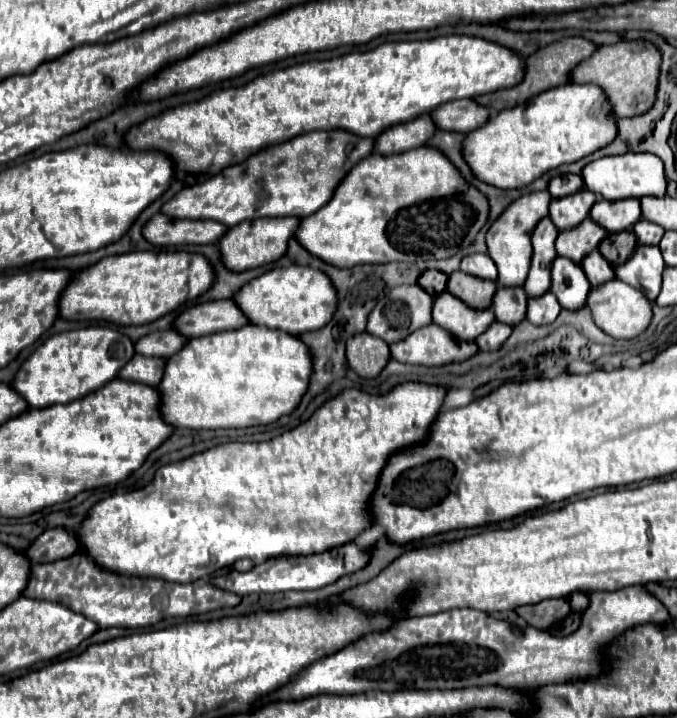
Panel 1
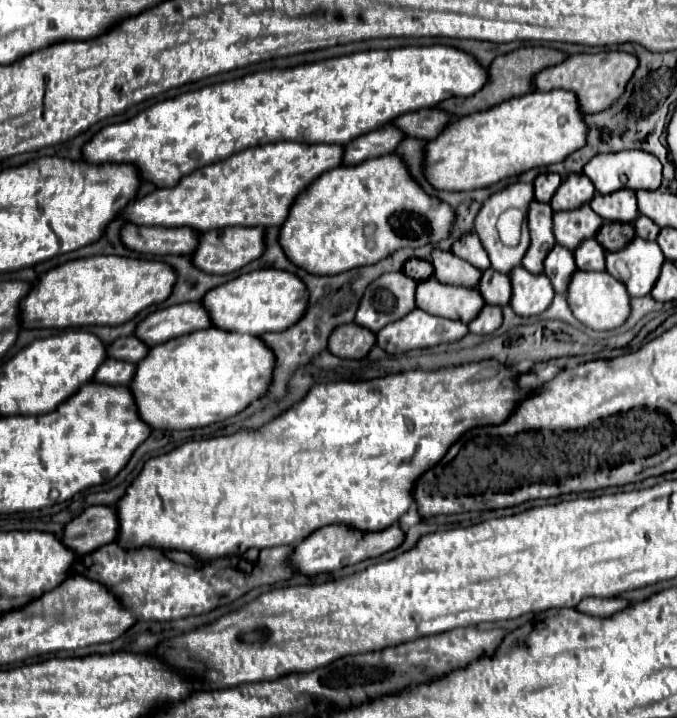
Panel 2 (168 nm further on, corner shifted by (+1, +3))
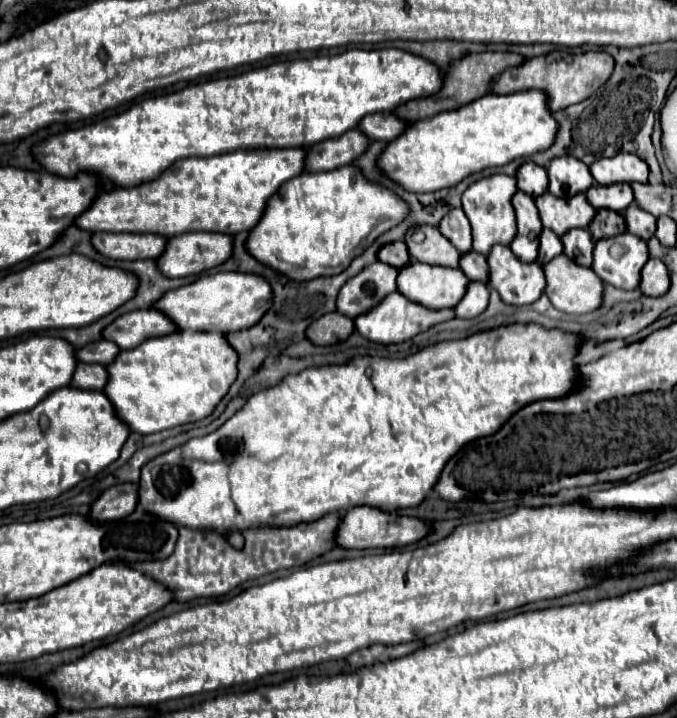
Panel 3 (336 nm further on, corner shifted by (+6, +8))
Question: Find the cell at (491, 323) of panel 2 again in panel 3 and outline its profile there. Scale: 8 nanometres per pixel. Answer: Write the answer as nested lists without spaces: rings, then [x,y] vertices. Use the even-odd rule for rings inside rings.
[[[471,282],[471,286],[467,288],[467,294],[455,306],[455,316],[457,318],[475,318],[475,316],[483,314],[487,306],[489,306],[489,288],[487,288],[487,284]]]

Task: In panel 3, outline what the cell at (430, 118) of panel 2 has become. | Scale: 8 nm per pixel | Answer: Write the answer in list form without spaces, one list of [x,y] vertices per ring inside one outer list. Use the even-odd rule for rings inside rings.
[[[377,112],[369,114],[361,122],[361,130],[371,138],[371,140],[385,140],[391,142],[393,138],[399,138],[407,130],[407,122],[403,118],[393,116],[393,112]]]

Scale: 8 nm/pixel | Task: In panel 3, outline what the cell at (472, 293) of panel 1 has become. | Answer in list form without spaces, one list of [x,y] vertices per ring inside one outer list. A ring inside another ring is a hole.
[[[421,226],[425,240],[423,242],[413,242],[409,236],[405,238],[407,248],[411,258],[431,264],[431,266],[445,266],[445,268],[459,268],[461,254],[443,238],[443,234],[437,228],[431,226]]]

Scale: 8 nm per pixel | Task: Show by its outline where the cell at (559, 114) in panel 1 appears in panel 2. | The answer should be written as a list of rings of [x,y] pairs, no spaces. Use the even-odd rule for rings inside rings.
[[[552,89],[546,93],[534,91],[518,99],[508,99],[498,107],[490,107],[486,111],[450,121],[436,139],[426,143],[424,177],[438,191],[470,191],[470,189],[488,187],[506,177],[520,175],[528,169],[560,163],[572,151],[580,149],[586,143],[586,131],[588,127],[582,119],[582,113],[578,111],[578,101],[574,93],[564,89]]]

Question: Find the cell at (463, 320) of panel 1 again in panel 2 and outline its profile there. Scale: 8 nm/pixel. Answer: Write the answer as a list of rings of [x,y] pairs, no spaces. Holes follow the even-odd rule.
[[[434,277],[418,283],[416,303],[418,309],[430,315],[438,315],[462,323],[470,323],[484,307],[484,299],[476,289],[470,291],[468,287],[442,285]]]

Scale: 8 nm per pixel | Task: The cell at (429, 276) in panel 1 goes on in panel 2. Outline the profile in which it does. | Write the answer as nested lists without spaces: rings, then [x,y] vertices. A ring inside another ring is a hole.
[[[408,259],[402,267],[402,271],[406,275],[410,275],[414,281],[424,281],[428,279],[434,271],[432,271],[432,265],[430,261],[424,261],[424,259]]]

